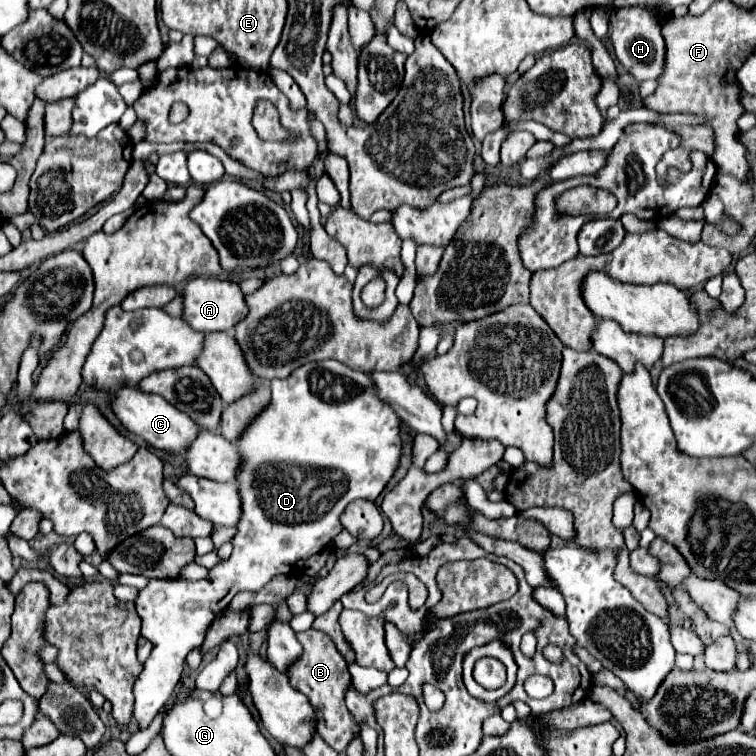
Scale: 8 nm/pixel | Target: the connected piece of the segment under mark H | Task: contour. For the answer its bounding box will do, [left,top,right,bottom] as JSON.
[611,7,665,79]

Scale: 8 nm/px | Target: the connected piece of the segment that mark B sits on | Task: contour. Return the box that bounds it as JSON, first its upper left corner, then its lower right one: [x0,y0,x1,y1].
[289,629,360,753]

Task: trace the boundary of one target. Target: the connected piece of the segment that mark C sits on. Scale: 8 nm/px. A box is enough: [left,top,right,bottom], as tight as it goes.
[113,387,201,453]

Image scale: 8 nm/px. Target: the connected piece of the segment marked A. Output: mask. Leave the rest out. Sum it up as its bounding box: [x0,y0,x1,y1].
[183,277,247,333]

